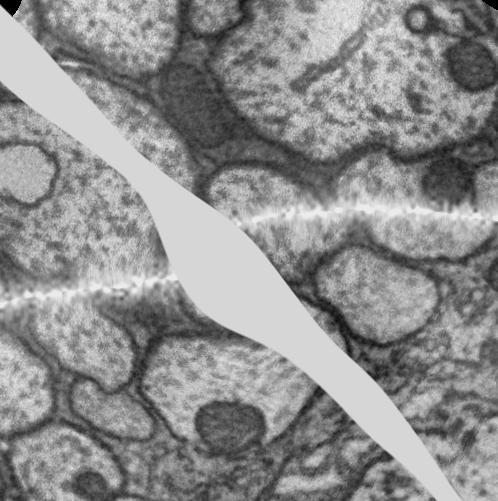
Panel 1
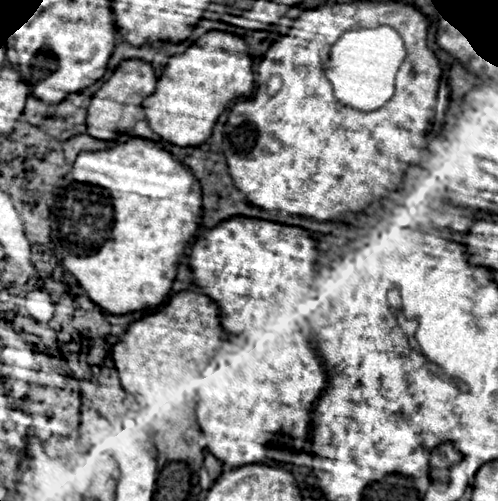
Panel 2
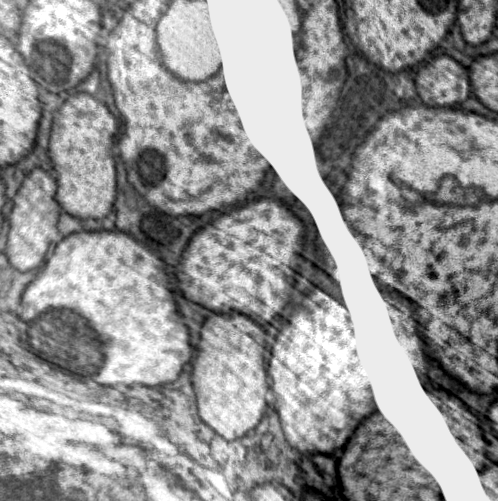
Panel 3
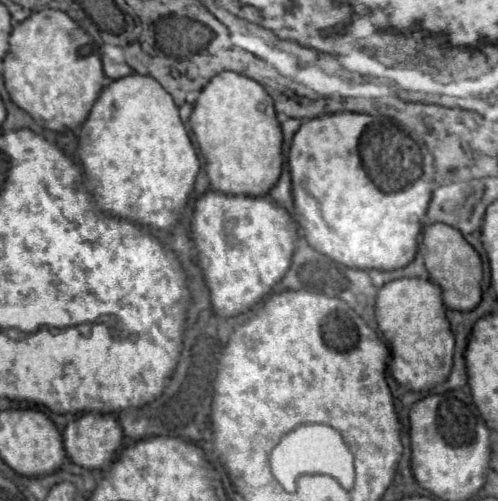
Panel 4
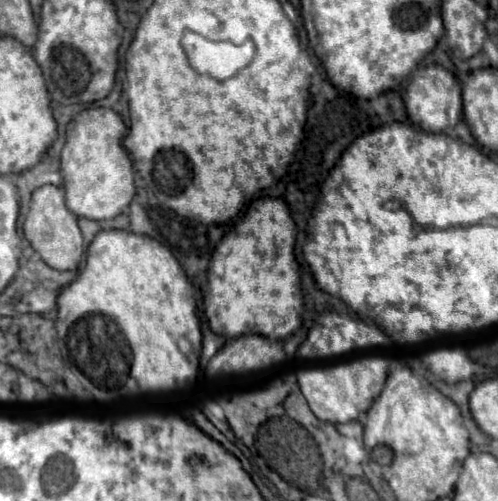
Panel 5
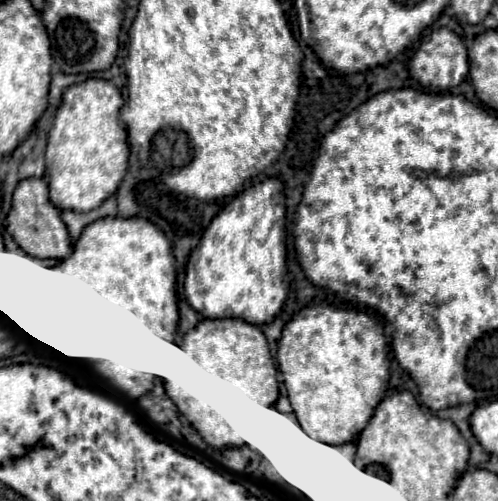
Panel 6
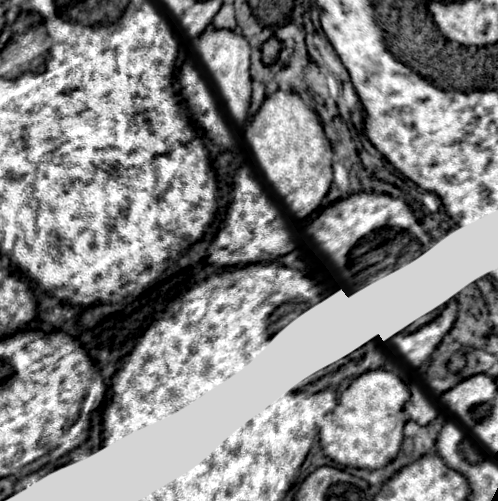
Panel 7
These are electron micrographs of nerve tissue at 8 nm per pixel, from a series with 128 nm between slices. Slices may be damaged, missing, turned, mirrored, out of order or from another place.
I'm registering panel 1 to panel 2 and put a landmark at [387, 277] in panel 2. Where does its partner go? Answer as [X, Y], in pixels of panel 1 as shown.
[270, 98]

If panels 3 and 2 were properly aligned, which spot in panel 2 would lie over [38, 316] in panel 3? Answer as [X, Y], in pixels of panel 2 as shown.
[84, 180]

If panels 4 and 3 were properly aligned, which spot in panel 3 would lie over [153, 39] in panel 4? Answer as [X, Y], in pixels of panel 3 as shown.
[284, 488]

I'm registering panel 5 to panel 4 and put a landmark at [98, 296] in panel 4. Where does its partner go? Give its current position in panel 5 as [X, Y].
[410, 256]

